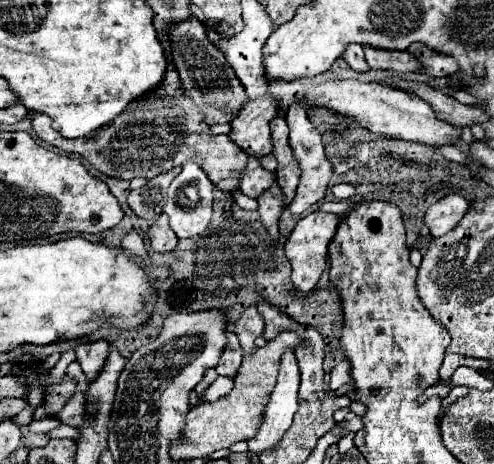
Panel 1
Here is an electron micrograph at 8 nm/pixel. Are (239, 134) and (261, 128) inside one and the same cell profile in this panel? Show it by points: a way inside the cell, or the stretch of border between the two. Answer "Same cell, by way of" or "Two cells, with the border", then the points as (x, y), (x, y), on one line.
Same cell, by way of (251, 129)

